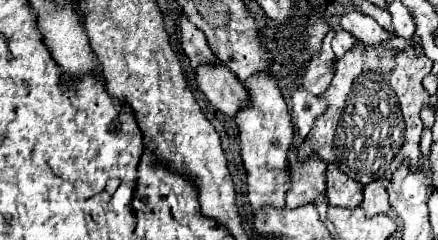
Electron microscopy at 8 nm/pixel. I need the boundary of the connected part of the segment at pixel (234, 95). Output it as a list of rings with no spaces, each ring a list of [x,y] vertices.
[[[220,61],[198,65],[196,75],[200,91],[218,111],[226,113],[228,117],[234,117],[238,109],[246,105],[246,91],[240,79],[232,75],[232,71]]]

